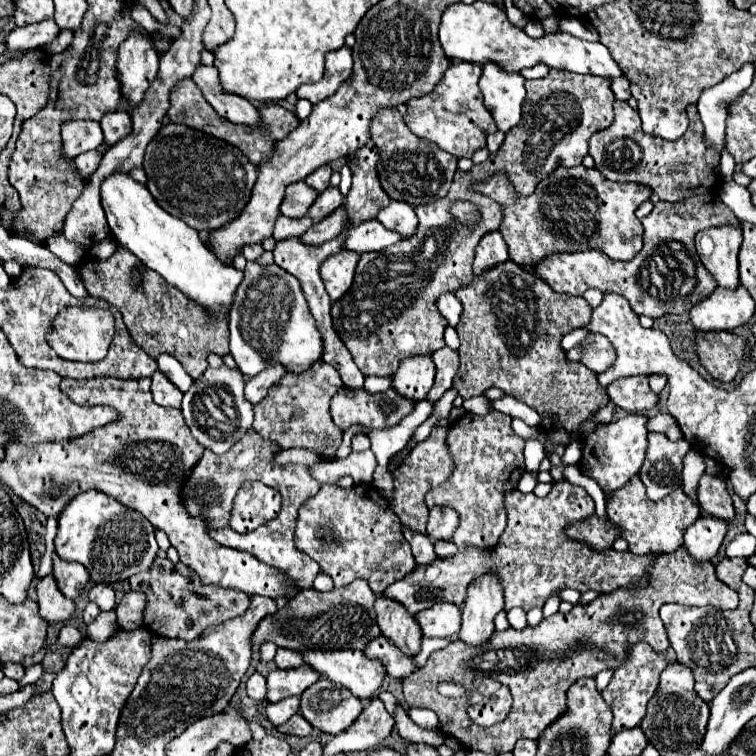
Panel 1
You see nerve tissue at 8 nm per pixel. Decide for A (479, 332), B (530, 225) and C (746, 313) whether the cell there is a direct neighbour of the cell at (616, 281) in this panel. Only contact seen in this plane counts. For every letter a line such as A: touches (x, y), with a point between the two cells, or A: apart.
A: touches (554, 288)
B: touches (600, 251)
C: touches (700, 300)

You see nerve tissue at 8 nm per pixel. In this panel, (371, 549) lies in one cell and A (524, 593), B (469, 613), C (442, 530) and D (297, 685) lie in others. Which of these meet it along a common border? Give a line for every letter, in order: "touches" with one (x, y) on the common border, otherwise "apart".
A: touches (399, 579)
B: apart
C: apart
D: apart

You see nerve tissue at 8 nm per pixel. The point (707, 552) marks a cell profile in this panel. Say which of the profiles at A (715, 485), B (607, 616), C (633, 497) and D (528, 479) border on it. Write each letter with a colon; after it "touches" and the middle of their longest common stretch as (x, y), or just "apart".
A: touches (715, 518)
B: touches (692, 558)
C: touches (689, 527)
D: apart

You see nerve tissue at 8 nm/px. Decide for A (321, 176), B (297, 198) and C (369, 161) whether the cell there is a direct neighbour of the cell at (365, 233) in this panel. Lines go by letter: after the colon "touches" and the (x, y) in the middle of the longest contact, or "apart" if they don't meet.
A: apart
B: apart
C: touches (362, 222)

